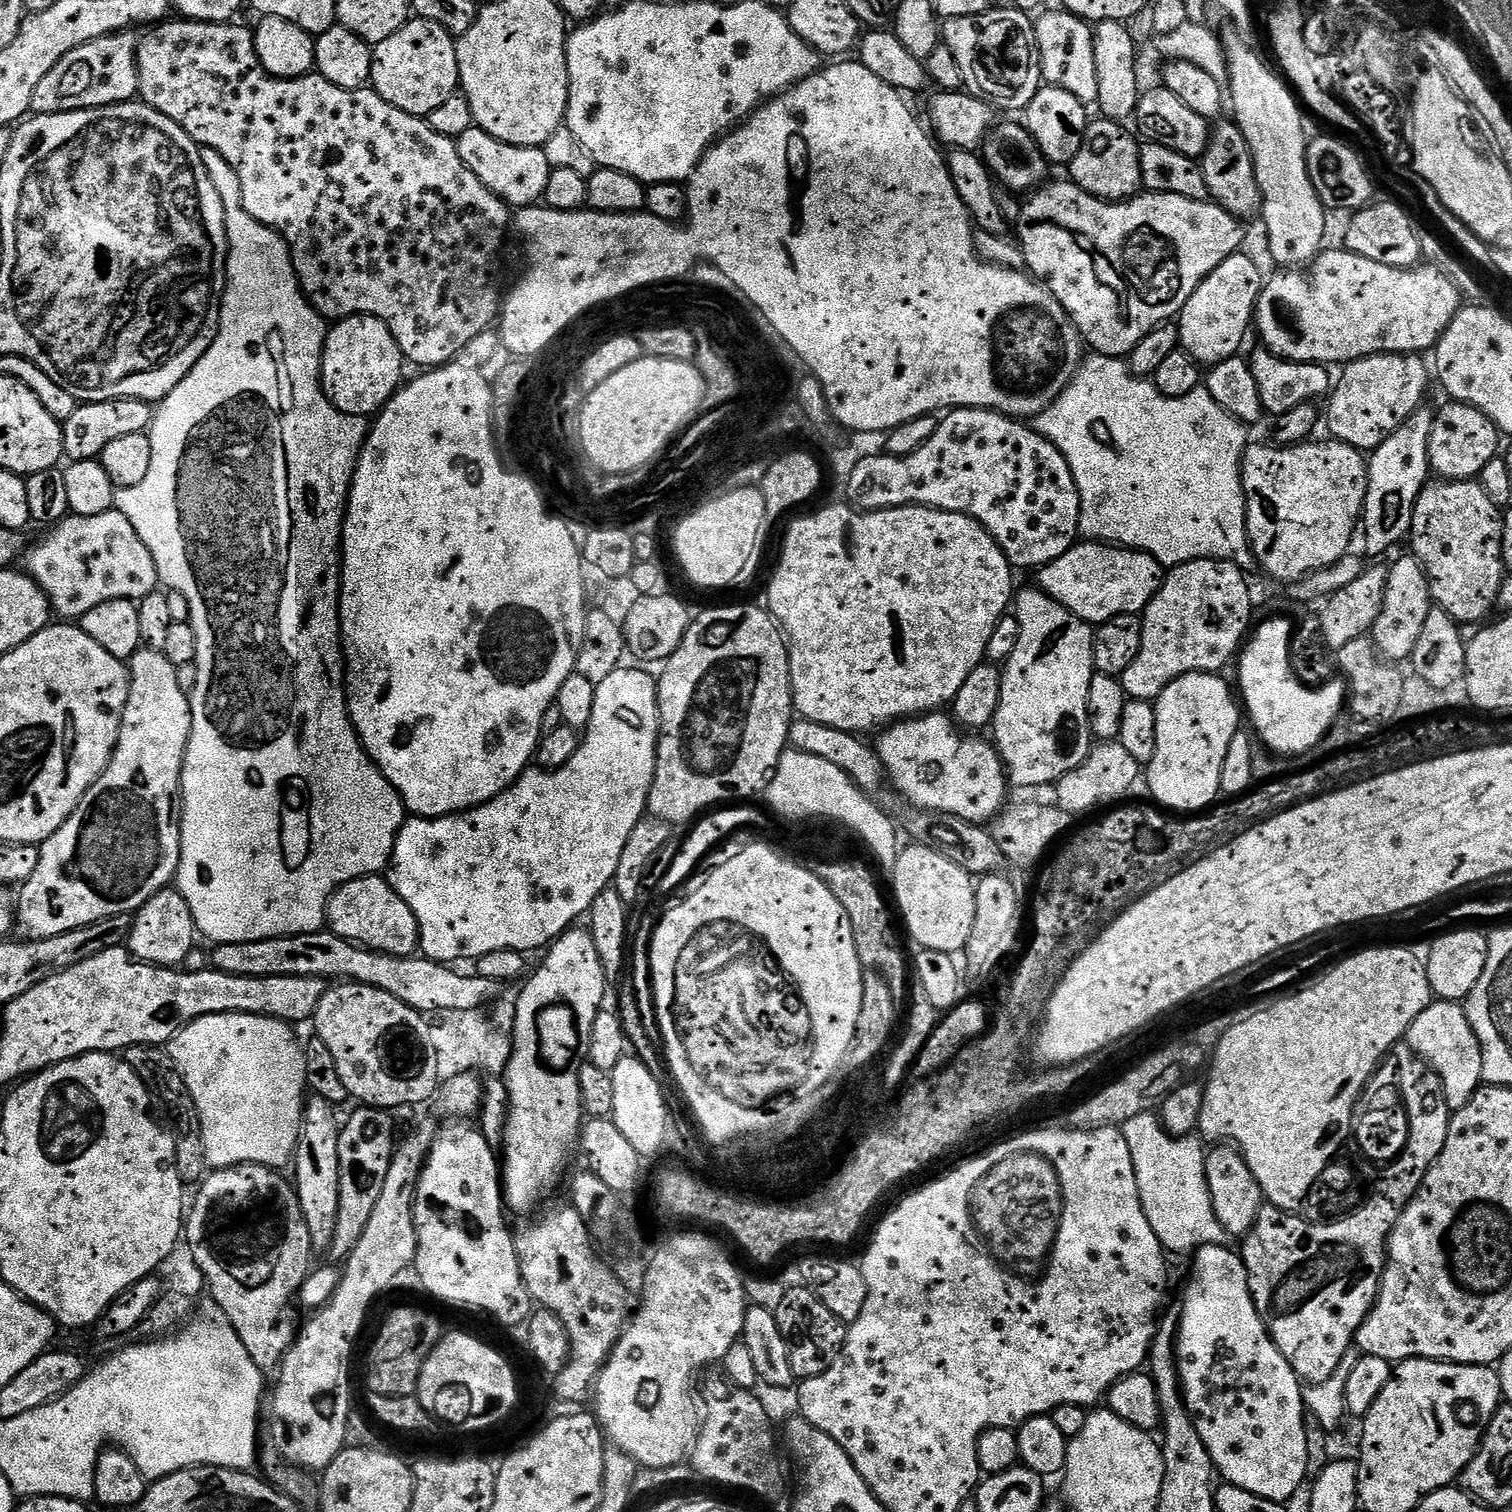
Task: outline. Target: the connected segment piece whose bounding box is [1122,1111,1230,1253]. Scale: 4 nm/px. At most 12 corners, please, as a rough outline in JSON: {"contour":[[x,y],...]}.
{"contour":[[1155,1111],[1123,1124],[1142,1210],[1169,1253],[1230,1240],[1205,1145]]}

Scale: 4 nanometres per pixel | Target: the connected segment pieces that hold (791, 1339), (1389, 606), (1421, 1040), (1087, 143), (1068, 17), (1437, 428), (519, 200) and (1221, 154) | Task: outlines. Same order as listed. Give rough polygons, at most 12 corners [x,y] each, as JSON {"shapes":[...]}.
{"shapes":[[[787,1289],[775,1313],[790,1370],[830,1370],[848,1330],[812,1291]],[[1405,554],[1388,568],[1370,639],[1407,661],[1434,607],[1424,566]],[[1428,1005],[1406,1044],[1442,1078],[1452,1109],[1482,1086],[1465,1005]],[[1093,119],[1071,183],[1099,200],[1141,191],[1141,141]],[[1072,12],[1034,20],[1043,83],[1085,106],[1099,96],[1093,25]],[[1457,400],[1435,409],[1428,462],[1442,480],[1476,480],[1502,433]],[[475,126],[455,137],[474,178],[519,210],[543,201],[543,147]],[[1235,119],[1211,125],[1199,165],[1211,203],[1261,211],[1250,146]]]}

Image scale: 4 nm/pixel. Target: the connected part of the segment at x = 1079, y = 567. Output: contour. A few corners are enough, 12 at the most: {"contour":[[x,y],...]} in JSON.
{"contour":[[1077,542],[1039,587],[1099,626],[1143,613],[1160,587],[1149,552]]}

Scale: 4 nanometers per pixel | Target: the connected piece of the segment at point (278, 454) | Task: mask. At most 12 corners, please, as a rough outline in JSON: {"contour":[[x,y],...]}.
{"contour":[[234,166],[220,329],[116,488],[198,638],[175,887],[321,931],[406,819],[348,717],[369,421]]}

